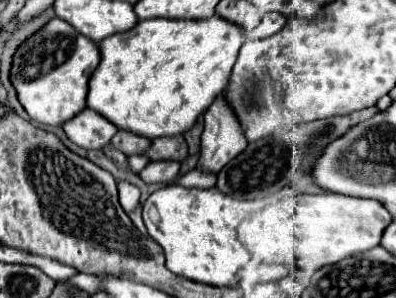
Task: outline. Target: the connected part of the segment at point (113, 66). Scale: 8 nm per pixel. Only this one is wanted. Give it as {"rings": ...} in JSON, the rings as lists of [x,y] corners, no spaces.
{"rings":[[[156,18],[156,20],[142,20],[138,22],[138,26],[134,26],[132,30],[124,32],[124,34],[112,34],[108,38],[104,38],[100,42],[100,66],[96,68],[96,72],[90,78],[90,92],[88,92],[88,108],[96,110],[98,114],[104,114],[104,118],[112,120],[118,128],[122,130],[132,130],[134,134],[142,134],[150,140],[160,138],[160,136],[176,136],[176,134],[184,134],[186,130],[190,130],[196,122],[196,118],[208,110],[208,106],[216,100],[218,94],[222,94],[228,86],[230,80],[230,72],[232,66],[238,58],[238,50],[244,44],[244,30],[240,30],[240,26],[232,26],[230,22],[224,22],[224,18],[204,18],[204,20],[166,20],[166,18]]]}

